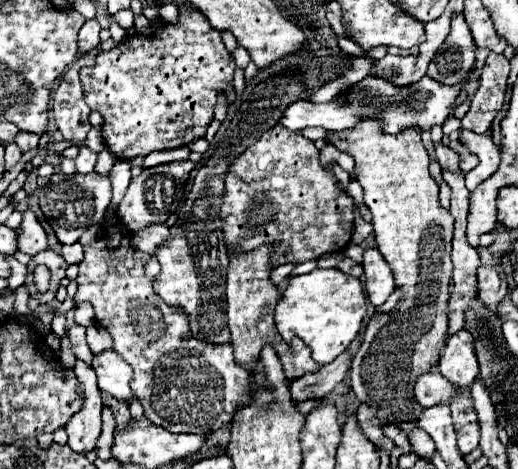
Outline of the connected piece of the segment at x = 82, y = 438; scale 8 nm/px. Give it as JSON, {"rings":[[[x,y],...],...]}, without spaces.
{"rings":[[[80,360],[74,366],[76,380],[82,388],[82,408],[66,424],[68,446],[74,452],[88,452],[96,446],[100,436],[100,410],[102,410],[102,392],[96,384],[96,374],[90,366]]]}

